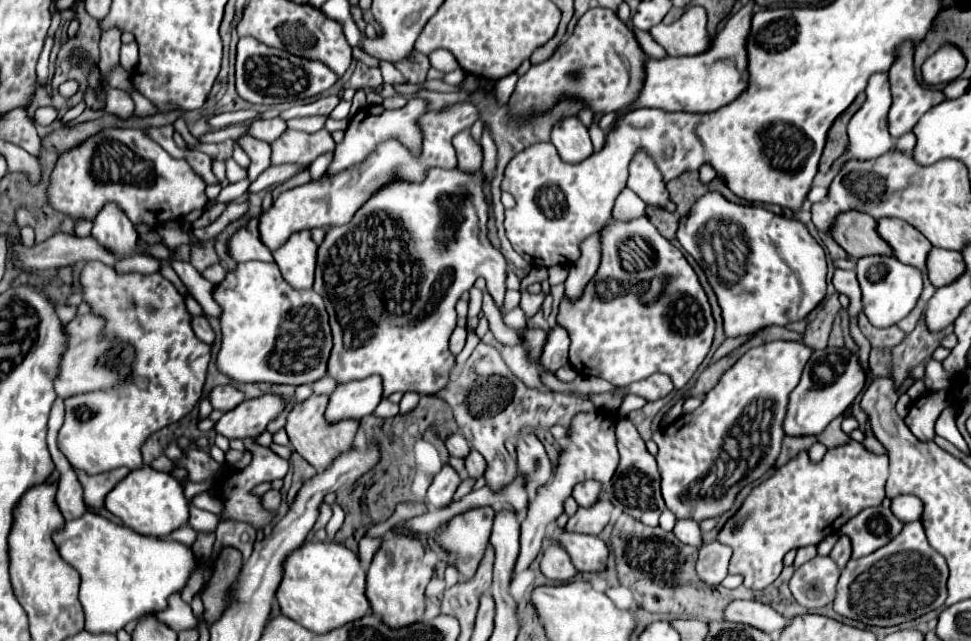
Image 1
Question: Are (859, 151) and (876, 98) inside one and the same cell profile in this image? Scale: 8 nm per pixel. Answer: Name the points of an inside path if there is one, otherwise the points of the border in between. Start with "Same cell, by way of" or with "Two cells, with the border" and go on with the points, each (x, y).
Same cell, by way of (861, 140), (868, 122)

